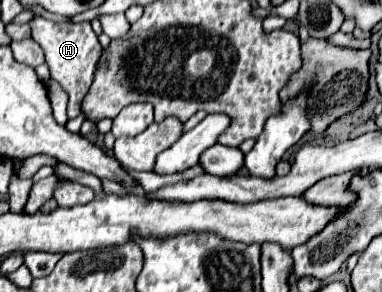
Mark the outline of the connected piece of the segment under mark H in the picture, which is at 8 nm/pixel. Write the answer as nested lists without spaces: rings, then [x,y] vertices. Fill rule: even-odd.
[[[35,16],[31,22],[31,38],[43,48],[47,66],[51,70],[51,78],[63,86],[63,90],[69,94],[69,106],[67,106],[67,116],[77,118],[81,114],[81,102],[87,96],[97,64],[101,60],[103,48],[97,40],[97,34],[91,28],[91,22],[81,22],[81,24],[53,24],[47,22],[41,16]]]

